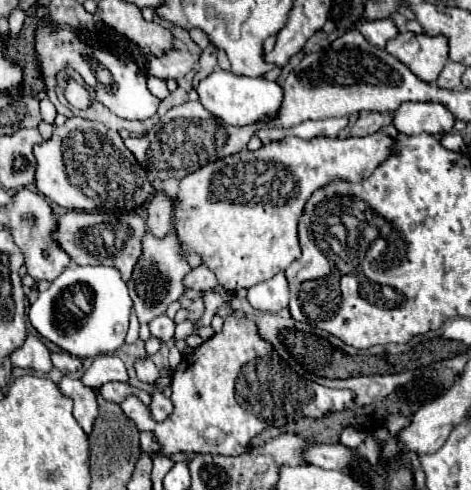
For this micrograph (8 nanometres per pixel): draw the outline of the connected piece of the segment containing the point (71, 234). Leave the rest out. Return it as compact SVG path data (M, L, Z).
M67 211L57 219L53 233L55 243L71 257L77 265L107 265L115 267L123 281L129 281L131 271L141 257L141 237L145 233L145 221L137 213L125 213L121 217L109 217L107 213L85 213Z

